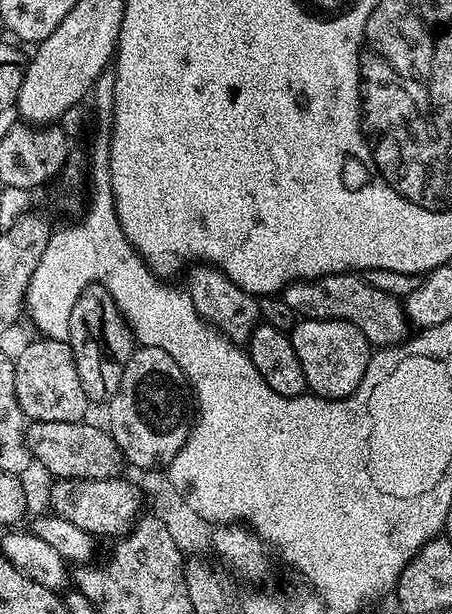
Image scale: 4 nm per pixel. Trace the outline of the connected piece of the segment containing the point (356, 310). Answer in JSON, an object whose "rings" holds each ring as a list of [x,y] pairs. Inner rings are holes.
{"rings":[[[337,272],[334,276],[319,276],[316,280],[296,280],[290,285],[286,299],[296,317],[304,320],[344,320],[357,326],[357,330],[361,330],[373,346],[402,344],[409,336],[409,321],[400,297],[369,286],[366,279],[355,274]]]}

